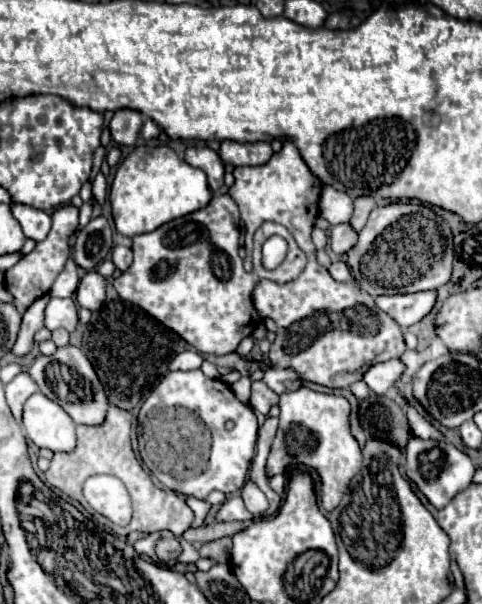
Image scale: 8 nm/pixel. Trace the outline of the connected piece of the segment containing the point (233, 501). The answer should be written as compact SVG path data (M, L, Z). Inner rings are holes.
M230 496L222 504L220 512L216 514L216 520L218 522L222 522L222 520L252 520L252 518L254 516L246 510L246 506L242 504L242 498L240 496Z

